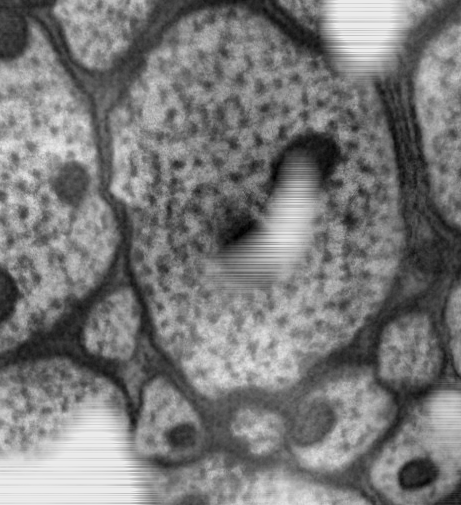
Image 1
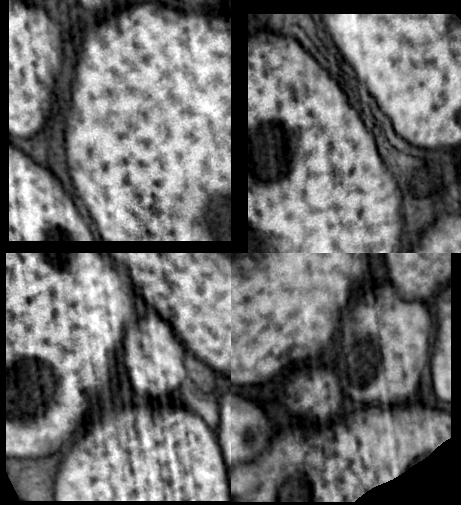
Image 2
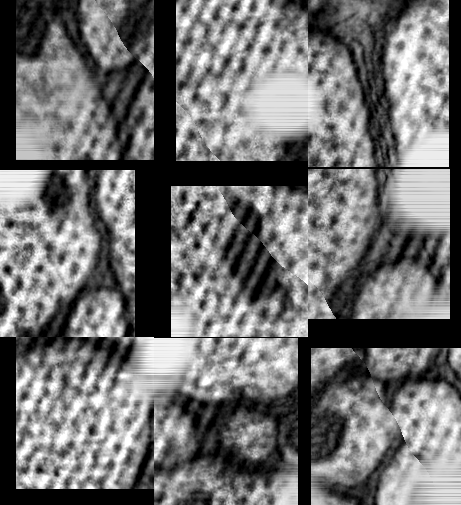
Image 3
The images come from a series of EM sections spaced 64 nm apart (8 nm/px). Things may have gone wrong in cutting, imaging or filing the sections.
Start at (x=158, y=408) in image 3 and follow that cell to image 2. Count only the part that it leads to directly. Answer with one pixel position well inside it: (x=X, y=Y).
(x=237, y=431)

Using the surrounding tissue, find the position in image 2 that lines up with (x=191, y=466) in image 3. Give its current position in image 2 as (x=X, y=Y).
(x=272, y=444)

